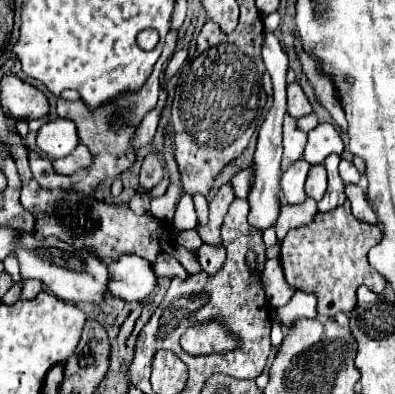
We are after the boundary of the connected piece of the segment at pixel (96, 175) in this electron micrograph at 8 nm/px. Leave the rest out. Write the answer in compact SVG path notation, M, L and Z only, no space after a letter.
M169 30L165 46L163 46L163 54L161 54L155 64L153 74L149 76L149 80L143 84L143 92L125 92L125 96L117 96L117 100L111 100L109 104L103 104L101 108L97 108L97 112L89 112L89 108L85 108L83 100L75 100L73 102L73 100L61 100L59 98L59 102L57 102L58 116L75 123L80 143L85 144L93 152L95 162L93 162L91 168L81 170L79 174L63 176L63 174L53 172L51 160L41 158L37 152L29 150L31 168L35 172L35 180L39 182L39 186L43 186L43 188L59 186L63 190L75 190L75 192L81 192L81 194L89 196L89 194L95 194L95 188L97 188L97 184L101 180L105 180L105 178L117 178L117 174L121 174L127 168L131 168L131 164L135 162L133 138L135 138L137 128L143 122L145 114L157 106L159 90L161 90L162 70L164 72L164 66L166 66L167 60L171 58L171 54L175 50L175 42L177 42L177 32Z

